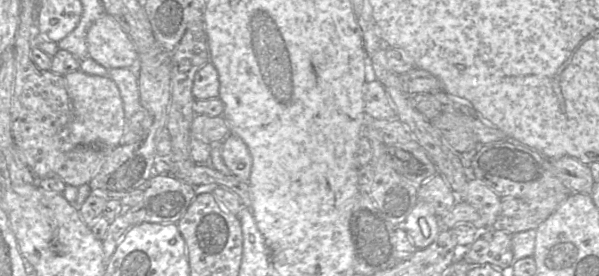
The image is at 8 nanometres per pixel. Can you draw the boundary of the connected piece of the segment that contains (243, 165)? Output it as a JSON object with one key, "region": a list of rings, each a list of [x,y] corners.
{"region":[[[229,133],[220,143],[222,158],[232,174],[248,182],[251,174],[252,157],[244,141]]]}

